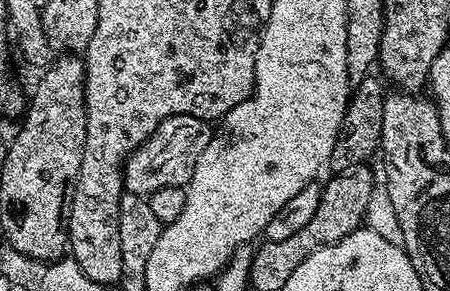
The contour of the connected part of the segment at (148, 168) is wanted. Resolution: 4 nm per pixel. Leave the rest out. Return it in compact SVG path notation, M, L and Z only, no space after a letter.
M182 113L181 115L173 115L169 119L165 119L157 127L157 131L153 131L153 135L149 135L146 143L139 145L127 157L127 161L123 164L124 190L128 193L135 193L139 197L148 198L152 193L161 191L161 187L177 187L178 185L186 187L191 181L193 167L197 163L201 151L205 151L205 147L209 147L212 136L212 122L205 121L201 117Z

